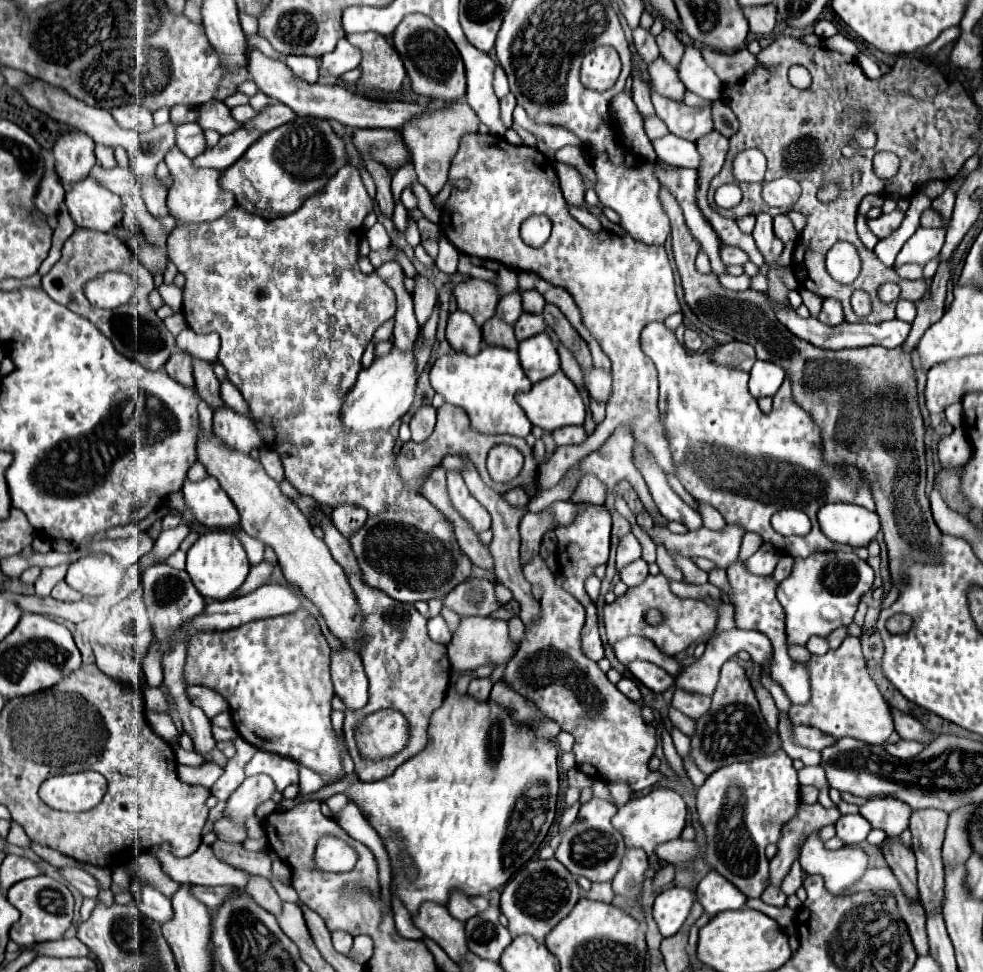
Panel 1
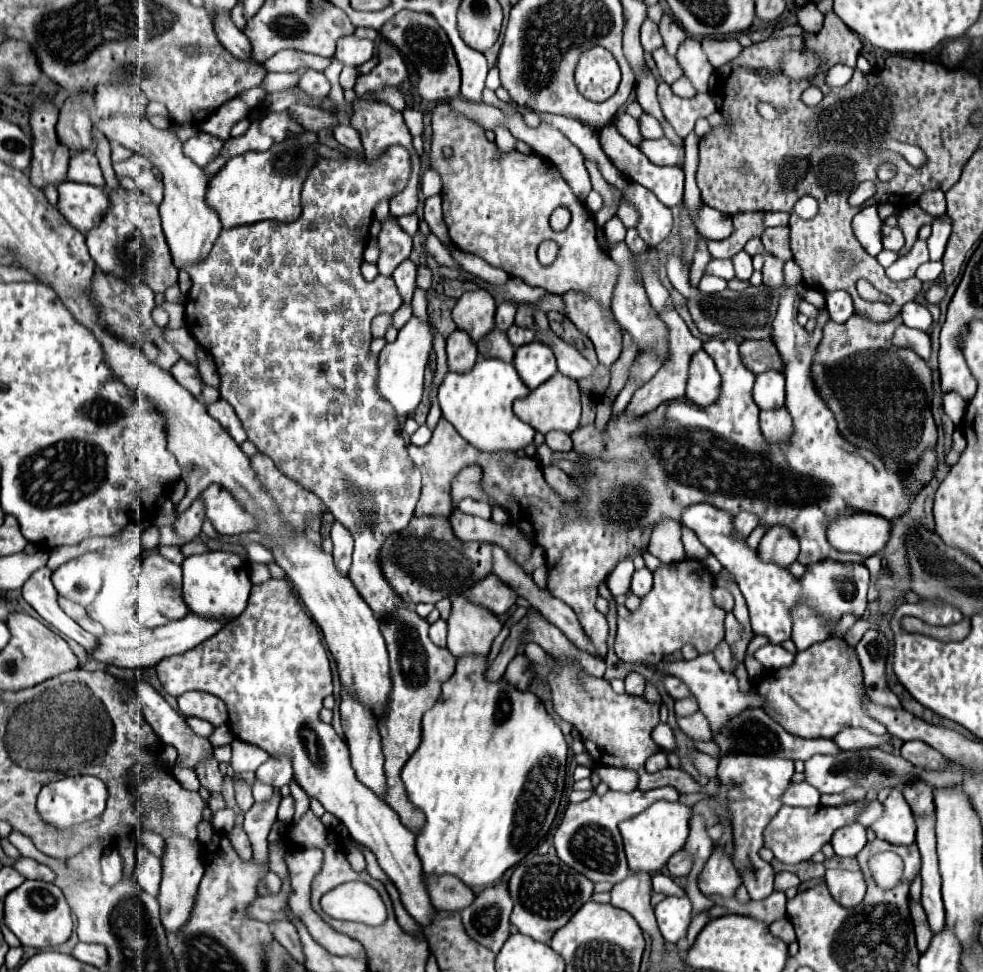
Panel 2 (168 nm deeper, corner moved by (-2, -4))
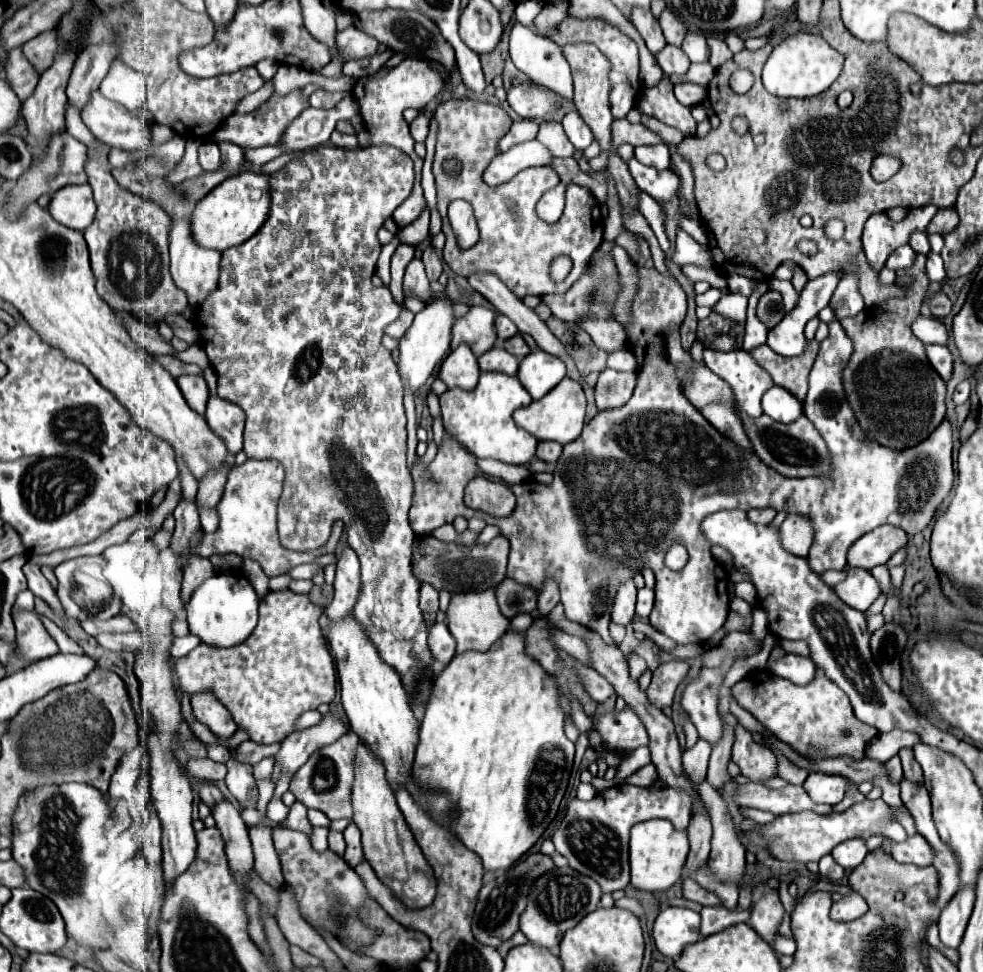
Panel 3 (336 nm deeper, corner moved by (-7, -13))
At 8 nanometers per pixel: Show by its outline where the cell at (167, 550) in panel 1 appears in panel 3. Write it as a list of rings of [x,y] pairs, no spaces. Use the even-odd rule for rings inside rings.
[[[227,466],[227,470],[223,470],[223,474],[211,474],[211,478],[203,478],[203,482],[199,482],[199,492],[197,492],[197,500],[195,500],[197,508],[211,510],[219,504],[229,470],[231,470],[231,466]]]

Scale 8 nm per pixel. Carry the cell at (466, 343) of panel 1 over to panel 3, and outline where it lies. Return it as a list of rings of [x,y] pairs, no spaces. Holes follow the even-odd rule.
[[[459,344],[441,364],[439,378],[449,386],[449,388],[463,388],[471,390],[477,386],[481,370],[477,364],[477,356],[471,352],[467,344]]]

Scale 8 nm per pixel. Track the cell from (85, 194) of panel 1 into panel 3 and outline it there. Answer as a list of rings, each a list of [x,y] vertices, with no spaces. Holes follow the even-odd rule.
[[[65,186],[63,190],[55,192],[49,204],[49,212],[63,226],[85,232],[95,220],[97,212],[91,186]]]

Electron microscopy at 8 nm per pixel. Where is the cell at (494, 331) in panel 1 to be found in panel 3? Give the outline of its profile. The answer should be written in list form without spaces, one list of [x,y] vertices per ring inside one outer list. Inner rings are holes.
[[[491,348],[483,356],[479,356],[479,366],[481,370],[495,370],[515,376],[519,368],[519,358],[509,354],[505,348]]]

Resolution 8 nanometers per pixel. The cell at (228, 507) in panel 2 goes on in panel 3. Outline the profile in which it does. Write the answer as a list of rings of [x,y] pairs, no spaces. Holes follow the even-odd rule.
[[[247,460],[243,466],[231,468],[225,492],[221,502],[217,504],[217,514],[219,514],[219,528],[213,534],[213,552],[215,554],[237,554],[241,558],[253,558],[261,564],[263,572],[269,576],[279,576],[285,574],[289,568],[305,562],[313,562],[313,558],[321,554],[329,554],[335,550],[339,536],[343,532],[343,522],[337,520],[333,524],[331,536],[327,544],[323,544],[317,550],[309,552],[295,552],[287,550],[279,542],[277,534],[277,502],[281,496],[281,486],[283,486],[283,466],[275,460]]]

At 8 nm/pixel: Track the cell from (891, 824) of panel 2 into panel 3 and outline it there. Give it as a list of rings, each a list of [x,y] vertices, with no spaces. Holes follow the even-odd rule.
[[[921,834],[909,836],[905,842],[891,842],[889,846],[891,856],[897,862],[905,864],[917,864],[917,866],[931,866],[931,846],[927,846],[927,840]]]

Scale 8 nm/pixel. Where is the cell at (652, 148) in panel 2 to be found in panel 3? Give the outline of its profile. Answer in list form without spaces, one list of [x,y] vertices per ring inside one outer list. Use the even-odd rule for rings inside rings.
[[[665,144],[659,146],[637,146],[635,148],[635,158],[645,164],[653,166],[657,170],[667,170],[669,168],[669,150]]]

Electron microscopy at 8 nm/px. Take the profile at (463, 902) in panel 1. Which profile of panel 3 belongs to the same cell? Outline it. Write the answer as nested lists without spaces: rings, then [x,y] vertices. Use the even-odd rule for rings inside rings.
[[[359,740],[355,754],[355,782],[353,782],[353,806],[355,824],[363,834],[363,852],[379,880],[391,888],[391,892],[403,900],[407,908],[431,906],[437,896],[437,878],[431,864],[425,860],[417,846],[399,806],[395,794],[387,782],[383,762]]]

